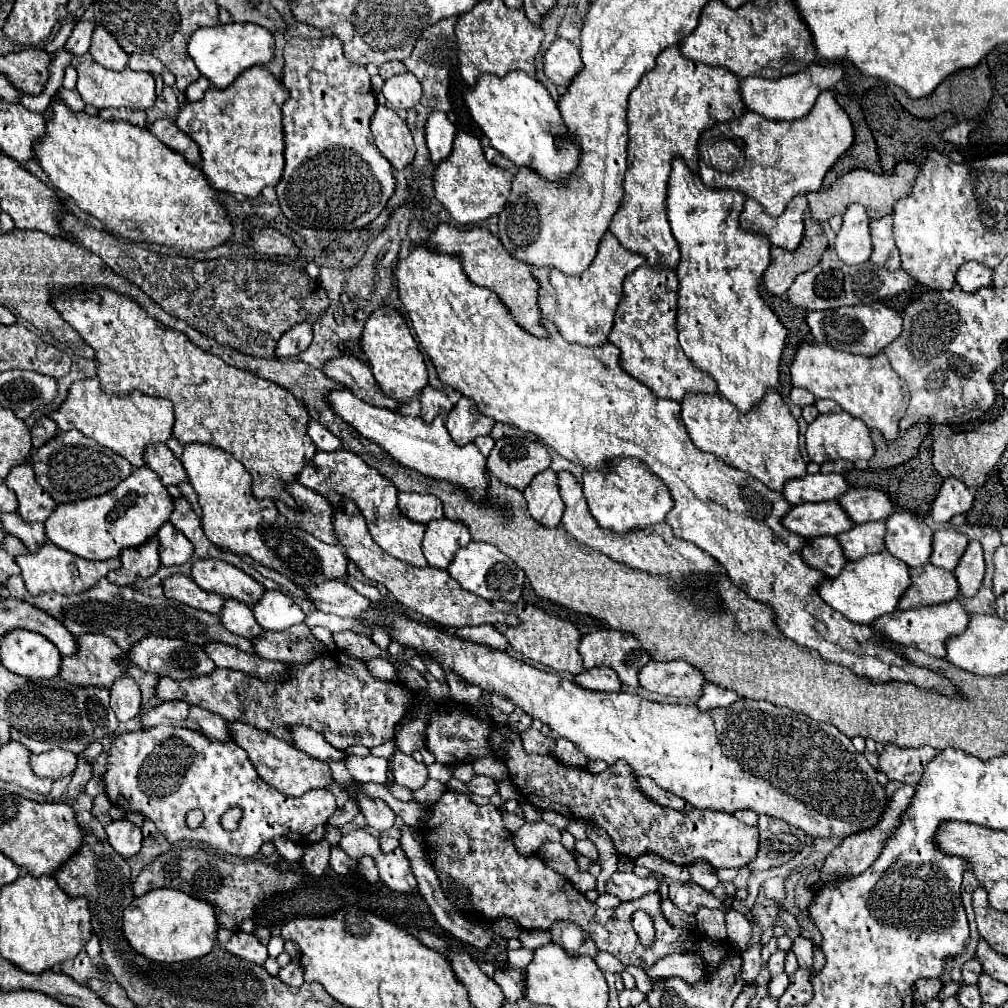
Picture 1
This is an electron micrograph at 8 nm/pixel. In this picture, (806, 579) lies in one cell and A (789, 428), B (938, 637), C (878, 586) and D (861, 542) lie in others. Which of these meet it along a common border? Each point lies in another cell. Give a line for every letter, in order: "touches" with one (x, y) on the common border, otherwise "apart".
A: touches (720, 458)
B: touches (877, 633)
C: touches (835, 609)
D: apart

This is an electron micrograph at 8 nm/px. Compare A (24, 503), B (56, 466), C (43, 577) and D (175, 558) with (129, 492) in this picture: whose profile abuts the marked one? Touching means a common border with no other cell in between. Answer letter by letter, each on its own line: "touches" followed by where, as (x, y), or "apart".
A: touches (49, 513)
B: touches (99, 494)
C: touches (80, 556)
D: touches (161, 525)

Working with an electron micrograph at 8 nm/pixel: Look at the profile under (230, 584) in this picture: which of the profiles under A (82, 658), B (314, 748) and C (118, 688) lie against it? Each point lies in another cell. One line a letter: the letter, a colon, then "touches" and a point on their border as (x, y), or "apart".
A: apart
B: apart
C: apart

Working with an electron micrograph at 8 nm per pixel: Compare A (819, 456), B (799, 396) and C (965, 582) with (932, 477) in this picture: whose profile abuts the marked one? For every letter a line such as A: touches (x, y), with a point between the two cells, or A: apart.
A: touches (873, 445)
B: apart
C: apart

